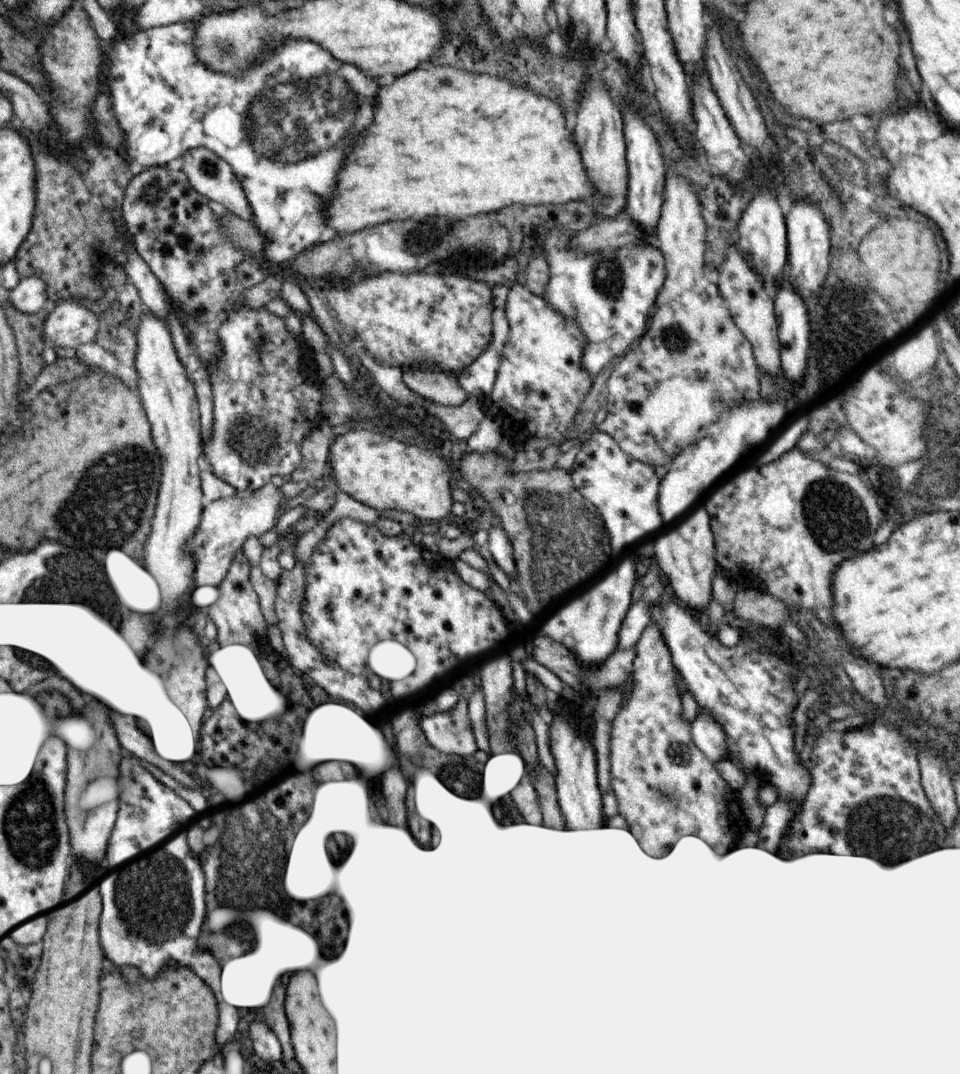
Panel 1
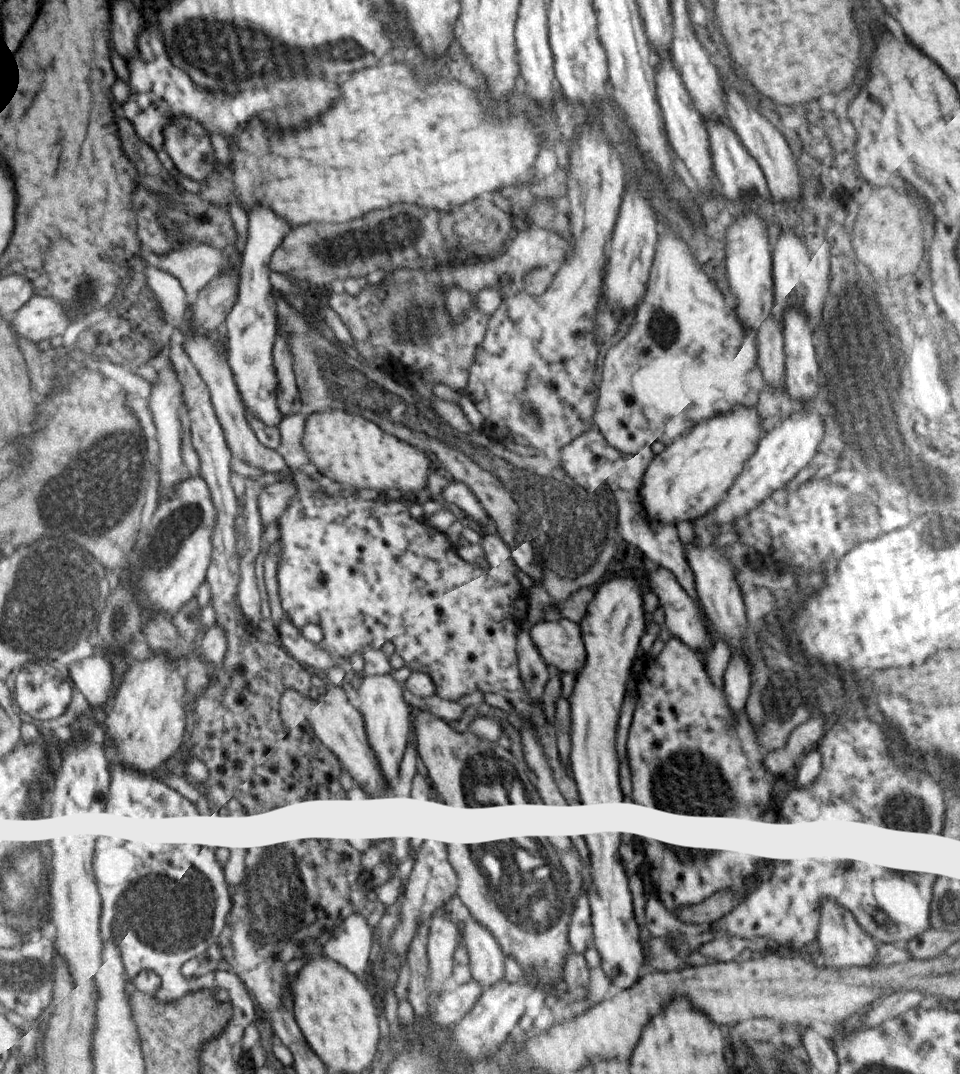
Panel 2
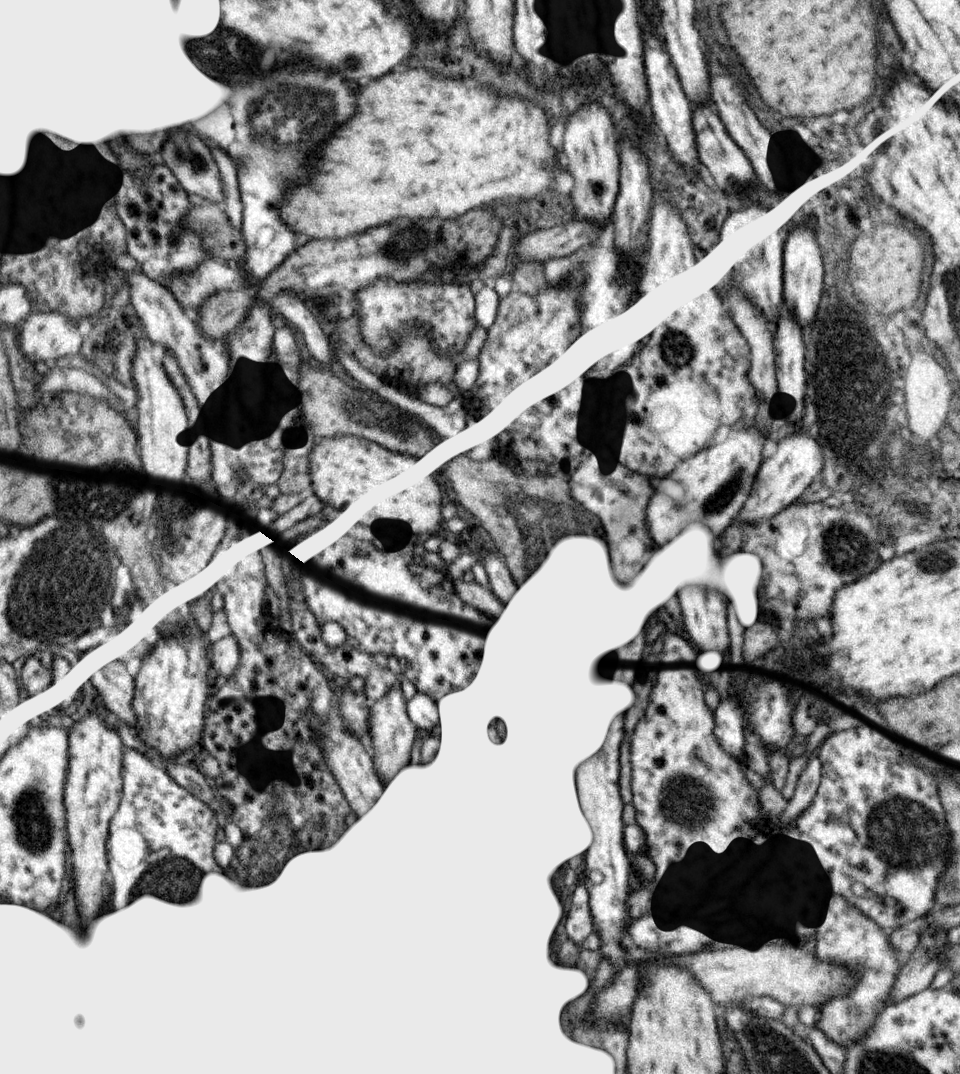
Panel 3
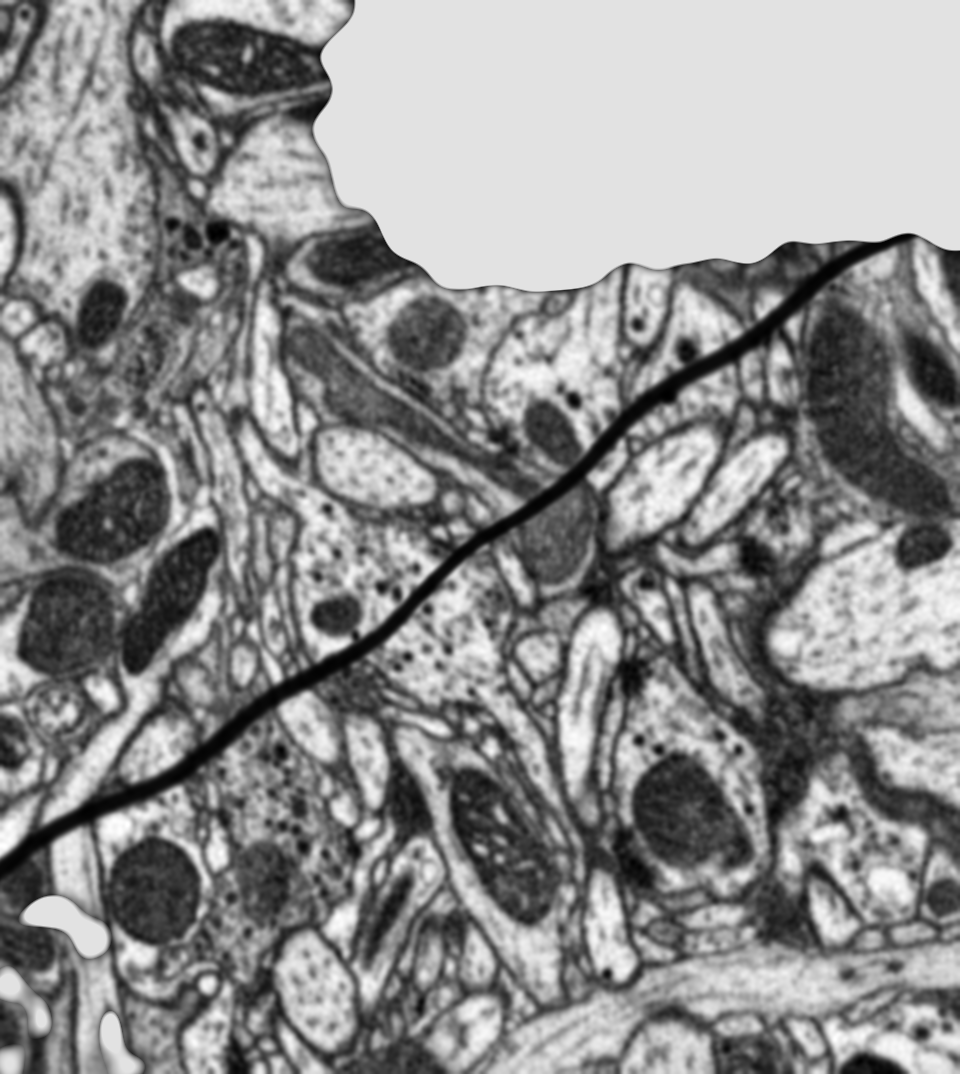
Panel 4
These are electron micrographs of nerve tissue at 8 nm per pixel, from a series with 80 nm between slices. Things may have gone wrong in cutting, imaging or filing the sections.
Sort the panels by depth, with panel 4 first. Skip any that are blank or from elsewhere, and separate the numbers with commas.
4, 2, 3, 1

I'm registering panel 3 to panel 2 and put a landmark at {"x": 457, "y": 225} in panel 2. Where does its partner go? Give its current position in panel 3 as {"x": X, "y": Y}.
{"x": 459, "y": 235}

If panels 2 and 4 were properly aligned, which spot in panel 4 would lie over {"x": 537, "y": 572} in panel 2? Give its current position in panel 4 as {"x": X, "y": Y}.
{"x": 519, "y": 580}

